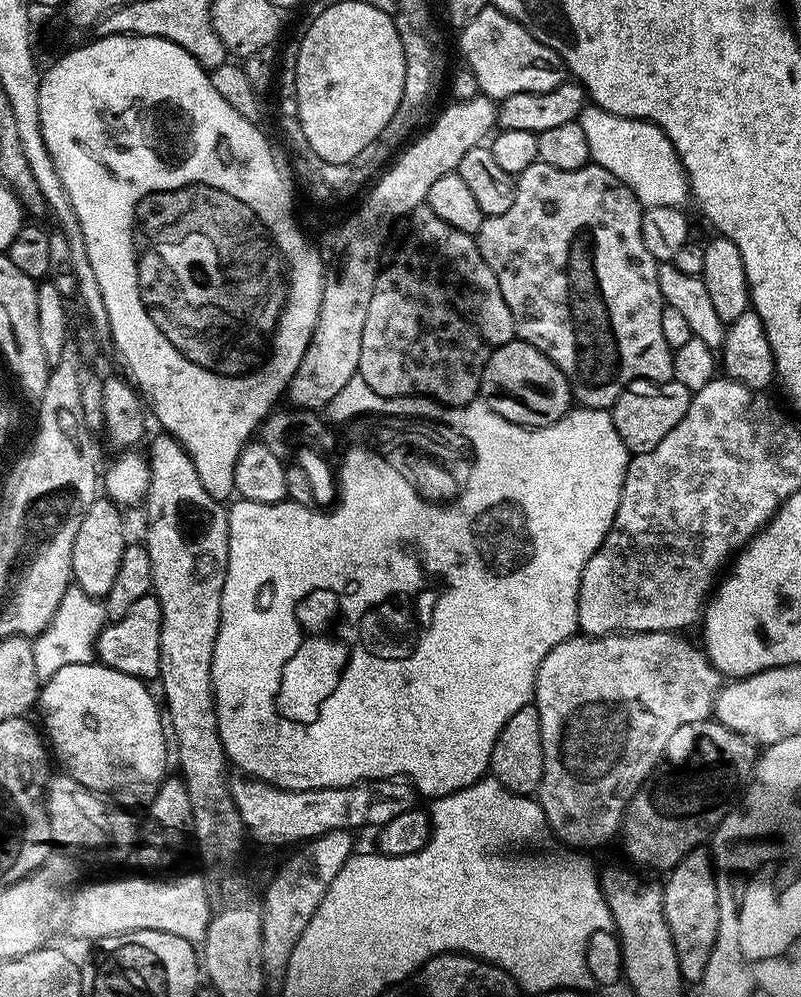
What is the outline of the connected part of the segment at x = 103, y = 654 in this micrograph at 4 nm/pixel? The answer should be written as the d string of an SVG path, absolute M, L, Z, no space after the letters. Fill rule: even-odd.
M155 594L138 598L126 618L108 622L95 644L95 659L108 668L122 674L130 674L139 680L152 682L160 674L160 643L162 642L162 608Z

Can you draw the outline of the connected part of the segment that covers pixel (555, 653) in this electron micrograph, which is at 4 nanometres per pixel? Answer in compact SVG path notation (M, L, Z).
M626 632L611 636L577 634L566 642L558 642L558 646L554 646L550 654L542 658L542 666L538 666L536 671L534 697L542 726L542 754L544 755L544 777L538 789L538 801L545 812L553 835L565 845L576 850L588 850L584 848L596 848L599 844L606 843L615 832L617 835L621 831L628 803L663 761L660 759L663 758L668 743L675 738L676 732L682 731L687 724L703 725L712 716L712 707L722 687L720 671L708 661L708 656L699 643L691 644L684 636L687 635L680 632Z

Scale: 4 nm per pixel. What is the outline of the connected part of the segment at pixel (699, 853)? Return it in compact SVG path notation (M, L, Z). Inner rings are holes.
M704 846L690 850L686 858L682 858L670 869L666 879L668 881L663 881L662 884L664 917L666 926L670 926L670 934L674 938L680 975L685 981L703 981L706 966L710 962L710 954L716 945L720 925L718 886L711 851Z

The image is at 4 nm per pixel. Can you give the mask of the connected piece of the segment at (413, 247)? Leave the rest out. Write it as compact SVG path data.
M427 206L415 208L410 213L410 220L412 233L408 236L408 245L397 254L396 261L389 268L387 265L376 277L374 294L370 298L370 310L366 314L366 327L362 329L362 355L358 358L360 363L358 376L366 382L366 386L370 386L370 390L374 390L374 394L379 396L423 396L445 406L468 404L477 399L480 391L480 375L492 351L514 338L516 324L512 321L512 311L510 306L506 306L506 298L502 298L502 290L498 290L498 278L494 278L494 270L486 266L482 254L476 249L473 237L462 234L462 230L454 230L454 226L442 222L442 218L438 218L438 214L434 214L434 210L430 210Z

